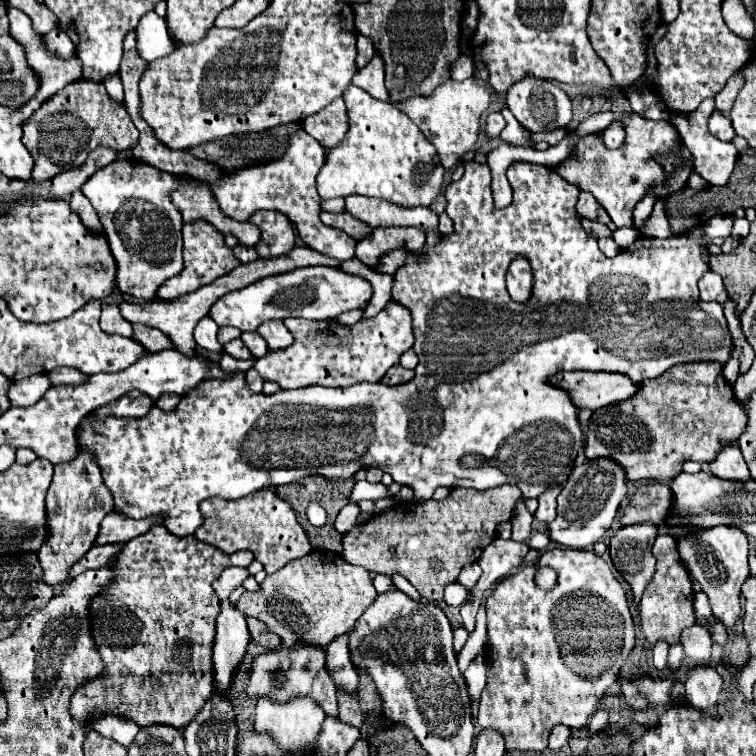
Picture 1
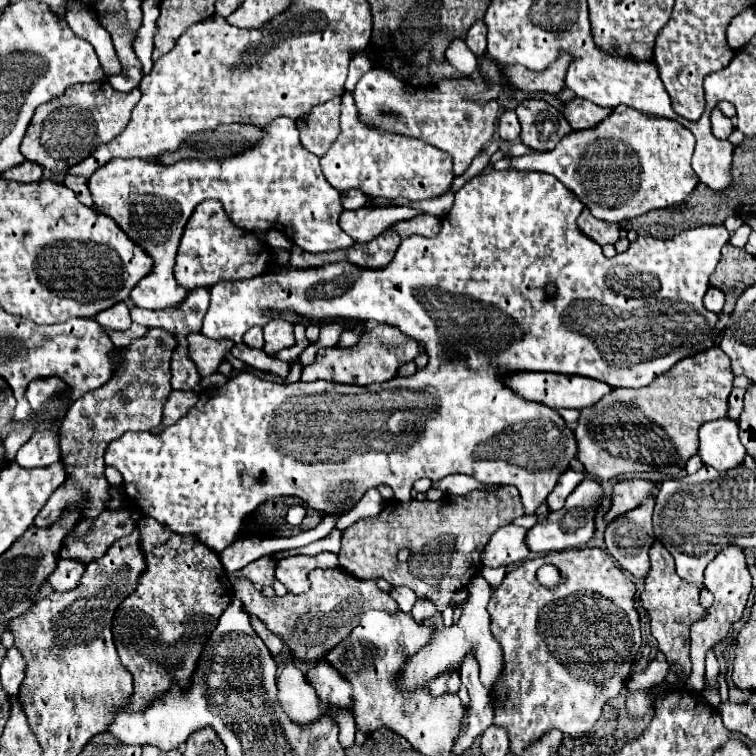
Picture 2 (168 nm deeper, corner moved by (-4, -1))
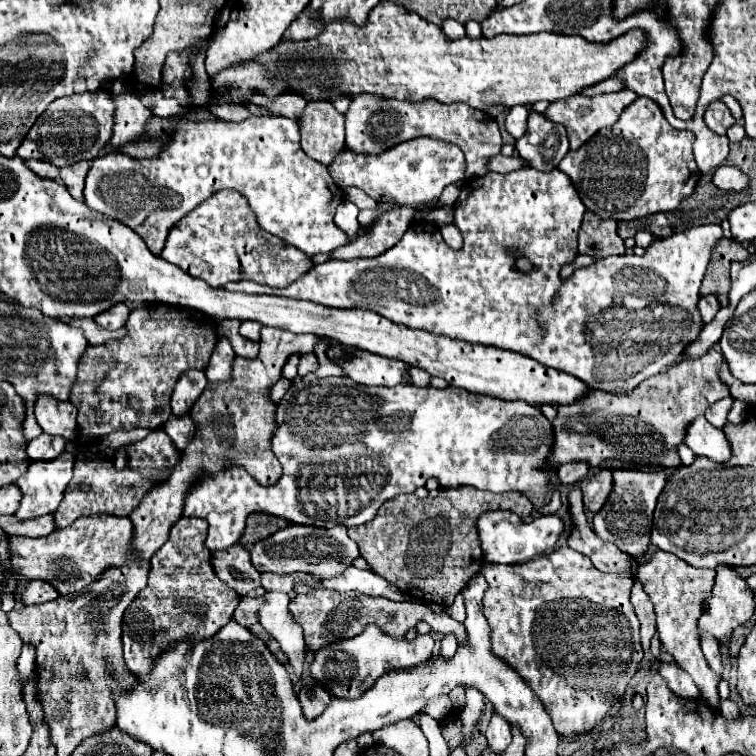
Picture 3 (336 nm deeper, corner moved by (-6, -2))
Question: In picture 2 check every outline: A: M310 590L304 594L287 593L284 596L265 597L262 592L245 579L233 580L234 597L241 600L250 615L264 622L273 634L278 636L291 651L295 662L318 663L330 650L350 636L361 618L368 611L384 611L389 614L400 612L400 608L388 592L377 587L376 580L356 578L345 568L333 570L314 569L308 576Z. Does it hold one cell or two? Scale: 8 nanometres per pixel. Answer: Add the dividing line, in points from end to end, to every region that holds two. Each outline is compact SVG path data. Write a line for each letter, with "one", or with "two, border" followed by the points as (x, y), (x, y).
A: one

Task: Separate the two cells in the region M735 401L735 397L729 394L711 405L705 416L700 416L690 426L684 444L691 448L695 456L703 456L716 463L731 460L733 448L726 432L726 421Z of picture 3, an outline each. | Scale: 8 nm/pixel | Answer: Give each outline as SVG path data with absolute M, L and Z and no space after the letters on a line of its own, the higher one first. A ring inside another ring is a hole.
M729 394L728 397L717 401L717 403L714 403L714 405L711 405L711 407L707 409L704 417L707 418L709 423L715 425L715 427L727 426L727 417L730 413L731 407L733 407L733 404L735 404L735 401L735 397L732 397L732 395Z
M700 416L690 426L684 444L691 448L695 456L703 456L716 463L727 463L733 456L733 448L726 428L715 427L706 417Z

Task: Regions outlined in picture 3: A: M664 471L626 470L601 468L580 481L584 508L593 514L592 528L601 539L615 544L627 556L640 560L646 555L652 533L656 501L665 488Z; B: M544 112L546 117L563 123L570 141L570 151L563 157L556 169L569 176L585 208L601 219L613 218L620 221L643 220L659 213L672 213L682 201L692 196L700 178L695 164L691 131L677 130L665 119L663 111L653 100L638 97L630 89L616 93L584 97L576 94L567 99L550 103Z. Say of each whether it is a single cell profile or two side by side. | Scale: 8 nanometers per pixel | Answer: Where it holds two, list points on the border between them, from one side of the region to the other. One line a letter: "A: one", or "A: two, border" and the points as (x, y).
A: two, border (614, 471), (615, 484), (613, 490), (606, 499), (606, 502), (595, 514)
B: two, border (638, 97), (620, 113), (613, 124), (597, 130), (577, 148), (570, 150)

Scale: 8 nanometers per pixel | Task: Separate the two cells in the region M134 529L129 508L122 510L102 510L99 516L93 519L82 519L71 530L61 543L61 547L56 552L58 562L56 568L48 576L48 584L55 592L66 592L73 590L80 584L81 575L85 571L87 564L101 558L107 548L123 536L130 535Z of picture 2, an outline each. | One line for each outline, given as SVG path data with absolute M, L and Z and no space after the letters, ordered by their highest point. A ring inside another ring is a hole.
M129 508L122 510L102 510L93 519L82 519L71 530L56 552L58 560L75 560L87 564L101 558L107 548L134 529Z
M58 560L56 568L49 574L47 582L55 592L73 590L73 587L80 584L85 567L75 560Z

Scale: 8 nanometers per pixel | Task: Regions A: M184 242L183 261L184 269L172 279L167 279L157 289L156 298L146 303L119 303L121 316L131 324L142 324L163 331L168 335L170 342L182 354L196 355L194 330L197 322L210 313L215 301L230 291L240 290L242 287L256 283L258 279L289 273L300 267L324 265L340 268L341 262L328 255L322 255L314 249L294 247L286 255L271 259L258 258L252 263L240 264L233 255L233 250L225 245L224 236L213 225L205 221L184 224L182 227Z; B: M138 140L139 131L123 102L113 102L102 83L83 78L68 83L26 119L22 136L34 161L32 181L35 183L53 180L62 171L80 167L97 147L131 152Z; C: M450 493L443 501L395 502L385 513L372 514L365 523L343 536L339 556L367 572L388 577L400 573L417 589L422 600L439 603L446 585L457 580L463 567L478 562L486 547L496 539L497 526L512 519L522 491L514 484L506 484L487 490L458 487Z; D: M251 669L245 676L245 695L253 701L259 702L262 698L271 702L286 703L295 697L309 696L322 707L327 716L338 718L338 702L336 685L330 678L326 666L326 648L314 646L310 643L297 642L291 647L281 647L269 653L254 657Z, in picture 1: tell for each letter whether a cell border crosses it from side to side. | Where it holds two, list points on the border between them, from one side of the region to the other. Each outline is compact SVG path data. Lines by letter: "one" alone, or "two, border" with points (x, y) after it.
A: two, border (239, 263), (230, 271), (191, 292), (180, 294), (172, 299), (155, 299)
B: one
C: one
D: one

